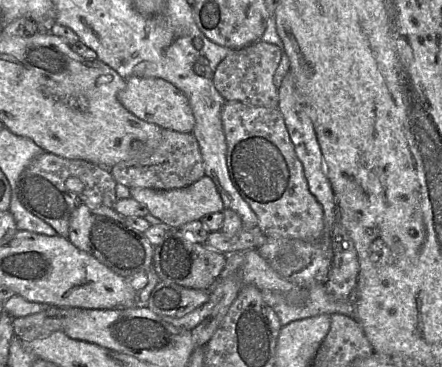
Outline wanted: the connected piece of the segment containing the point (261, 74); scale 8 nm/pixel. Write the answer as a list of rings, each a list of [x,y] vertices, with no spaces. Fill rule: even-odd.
[[[258,41],[233,50],[217,66],[212,81],[225,101],[238,101],[255,107],[278,108],[278,89],[273,76],[281,60],[281,49],[271,43]]]

